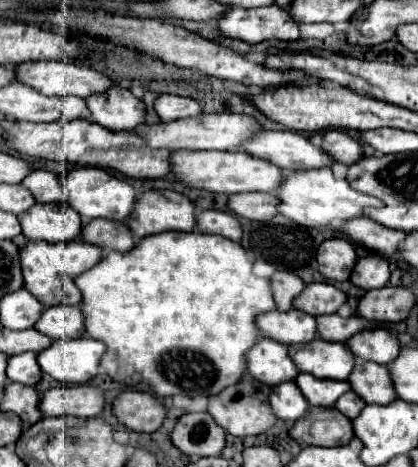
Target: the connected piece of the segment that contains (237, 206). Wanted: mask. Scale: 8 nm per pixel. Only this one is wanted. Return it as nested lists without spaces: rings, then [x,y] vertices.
[[[237,193],[227,199],[229,211],[251,221],[269,221],[277,215],[277,203],[277,197],[271,193]]]

